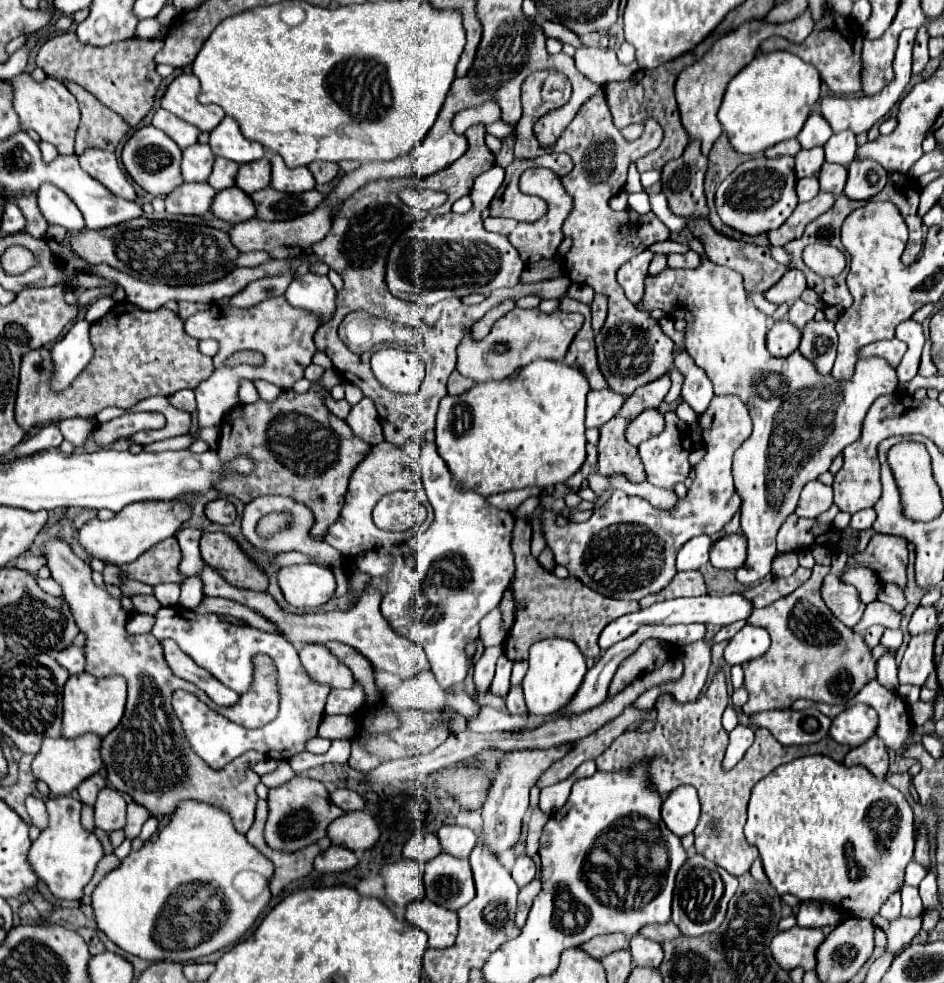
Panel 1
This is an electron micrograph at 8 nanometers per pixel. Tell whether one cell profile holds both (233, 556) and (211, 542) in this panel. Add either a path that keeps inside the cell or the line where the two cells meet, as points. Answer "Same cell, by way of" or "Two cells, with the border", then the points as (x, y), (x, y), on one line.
Same cell, by way of (225, 544)

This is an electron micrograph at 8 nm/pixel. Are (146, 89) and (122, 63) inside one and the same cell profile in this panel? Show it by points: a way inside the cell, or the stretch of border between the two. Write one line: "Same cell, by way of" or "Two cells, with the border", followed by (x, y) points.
Same cell, by way of (132, 79)

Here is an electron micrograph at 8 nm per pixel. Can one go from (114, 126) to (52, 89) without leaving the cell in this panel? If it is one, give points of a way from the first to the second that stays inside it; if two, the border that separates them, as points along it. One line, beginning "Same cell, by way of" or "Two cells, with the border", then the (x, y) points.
Two cells, with the border (63, 82), (70, 90), (70, 93), (77, 99), (81, 111), (81, 119), (75, 136), (75, 154)

